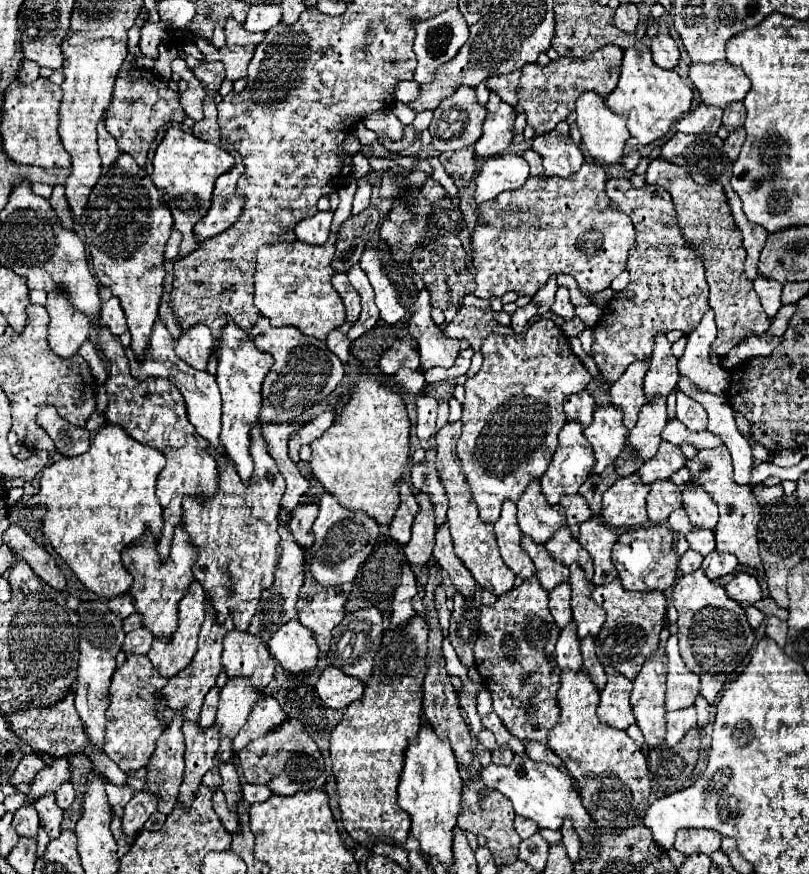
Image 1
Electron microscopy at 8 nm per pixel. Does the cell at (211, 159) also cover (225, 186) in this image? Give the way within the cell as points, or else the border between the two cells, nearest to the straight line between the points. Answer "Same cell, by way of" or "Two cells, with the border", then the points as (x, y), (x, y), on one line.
Two cells, with the border (199, 244), (195, 236), (195, 226), (209, 212), (215, 182), (221, 174), (228, 172), (235, 165), (234, 156), (227, 148)

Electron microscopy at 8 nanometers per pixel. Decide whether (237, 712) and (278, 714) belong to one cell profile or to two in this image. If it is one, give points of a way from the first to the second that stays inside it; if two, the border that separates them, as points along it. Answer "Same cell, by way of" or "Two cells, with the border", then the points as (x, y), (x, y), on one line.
Two cells, with the border (233, 739), (241, 731), (245, 722), (247, 722), (248, 715), (251, 713), (253, 706), (257, 704), (262, 696)

